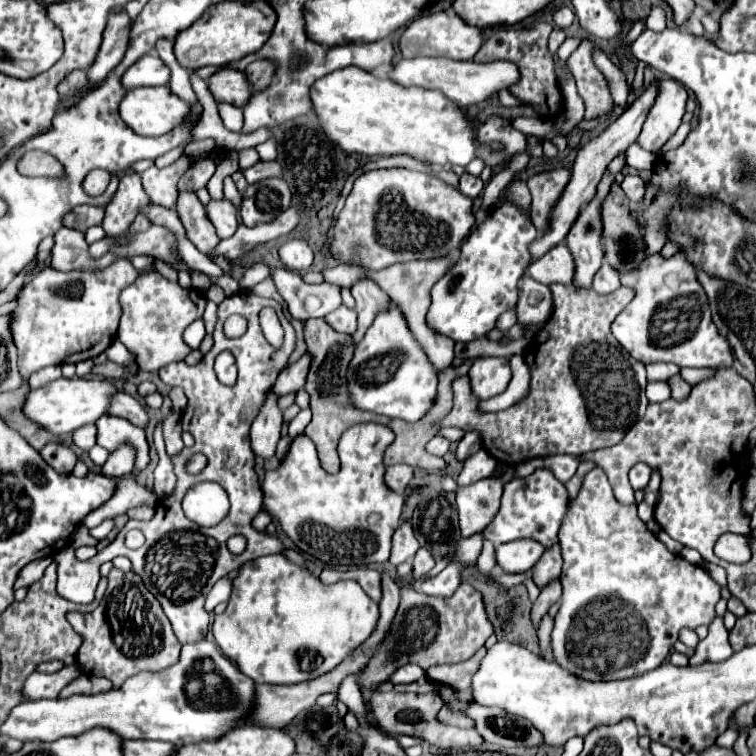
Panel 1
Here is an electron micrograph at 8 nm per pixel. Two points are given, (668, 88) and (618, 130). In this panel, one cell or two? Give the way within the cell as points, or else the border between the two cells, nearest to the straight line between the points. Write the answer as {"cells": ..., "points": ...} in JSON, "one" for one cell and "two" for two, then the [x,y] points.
{"cells":"two","points":[[636,142],[641,134],[643,123],[646,121],[647,113],[655,100],[658,91],[657,79]]}

